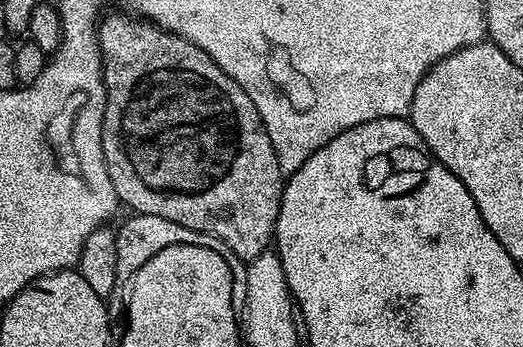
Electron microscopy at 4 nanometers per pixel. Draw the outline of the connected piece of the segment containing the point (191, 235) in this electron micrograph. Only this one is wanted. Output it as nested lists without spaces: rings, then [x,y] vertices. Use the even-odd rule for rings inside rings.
[[[132,214],[129,217],[121,228],[115,229],[116,249],[118,250],[118,281],[131,281],[133,274],[142,270],[142,266],[146,266],[146,262],[150,262],[150,258],[154,258],[154,254],[158,254],[158,250],[162,250],[166,246],[193,244],[215,250],[224,259],[224,264],[232,268],[232,281],[234,290],[238,290],[238,298],[242,302],[247,298],[245,261],[239,260],[234,254],[234,250],[230,250],[230,246],[226,246],[226,242],[201,232],[195,232],[186,226],[178,226],[178,222],[170,222],[170,218],[158,218],[154,214]]]

